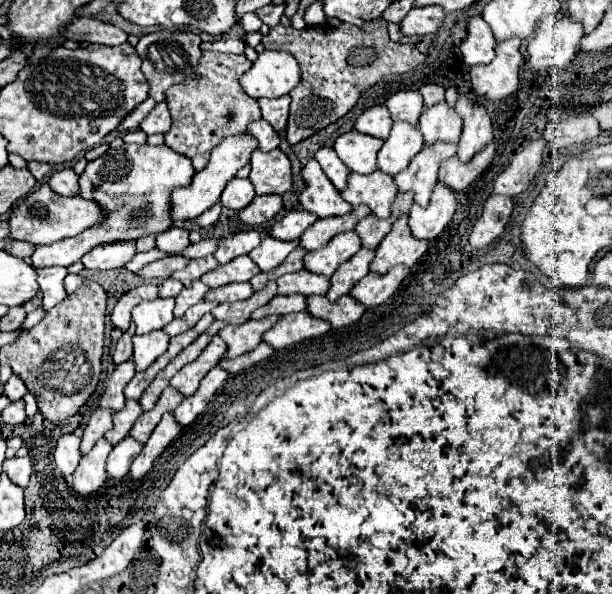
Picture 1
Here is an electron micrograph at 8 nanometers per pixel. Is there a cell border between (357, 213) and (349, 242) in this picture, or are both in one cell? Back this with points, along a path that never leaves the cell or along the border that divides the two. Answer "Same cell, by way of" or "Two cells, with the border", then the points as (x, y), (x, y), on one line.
Two cells, with the border (307, 251), (321, 249), (324, 245), (328, 244), (328, 241), (332, 240), (332, 237), (355, 230)

